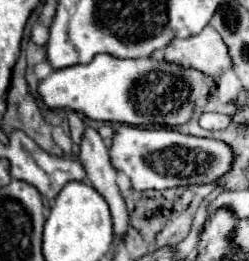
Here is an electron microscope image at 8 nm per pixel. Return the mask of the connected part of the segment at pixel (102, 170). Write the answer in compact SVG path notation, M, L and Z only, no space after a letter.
M87 129L81 141L81 155L79 161L85 165L87 181L89 185L107 201L113 217L113 229L117 241L123 241L127 235L129 225L129 213L125 207L125 201L119 193L119 187L115 183L117 171L113 169L109 161L109 151L105 141L95 129Z

